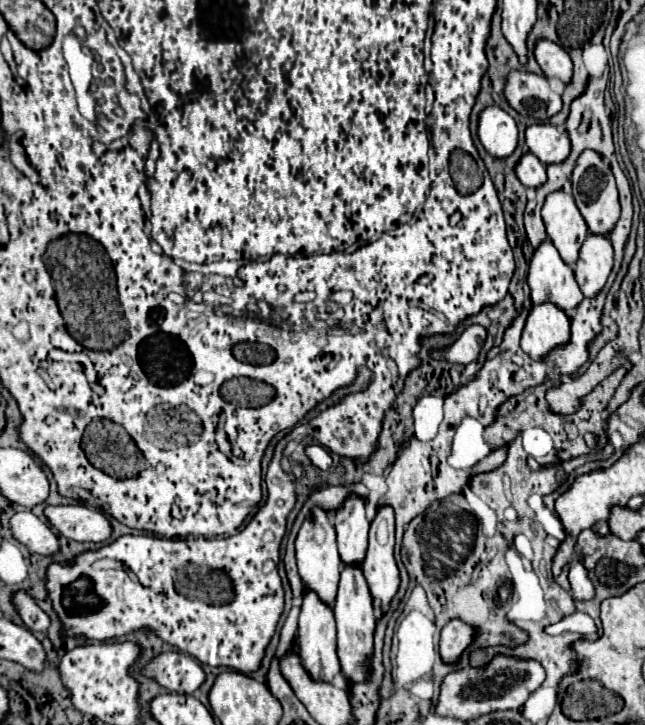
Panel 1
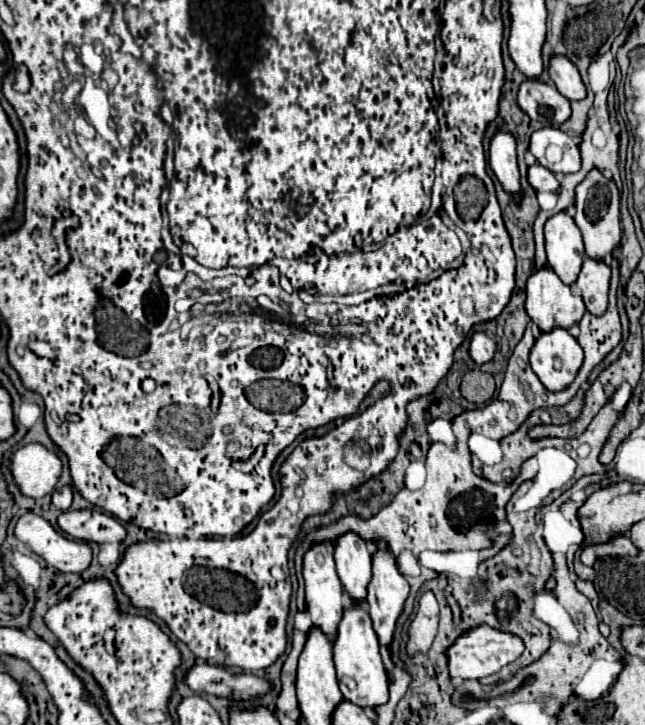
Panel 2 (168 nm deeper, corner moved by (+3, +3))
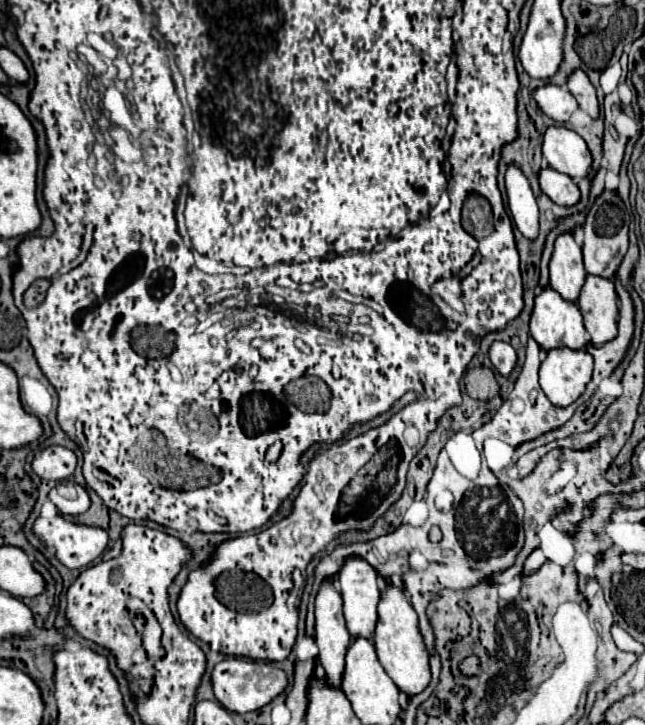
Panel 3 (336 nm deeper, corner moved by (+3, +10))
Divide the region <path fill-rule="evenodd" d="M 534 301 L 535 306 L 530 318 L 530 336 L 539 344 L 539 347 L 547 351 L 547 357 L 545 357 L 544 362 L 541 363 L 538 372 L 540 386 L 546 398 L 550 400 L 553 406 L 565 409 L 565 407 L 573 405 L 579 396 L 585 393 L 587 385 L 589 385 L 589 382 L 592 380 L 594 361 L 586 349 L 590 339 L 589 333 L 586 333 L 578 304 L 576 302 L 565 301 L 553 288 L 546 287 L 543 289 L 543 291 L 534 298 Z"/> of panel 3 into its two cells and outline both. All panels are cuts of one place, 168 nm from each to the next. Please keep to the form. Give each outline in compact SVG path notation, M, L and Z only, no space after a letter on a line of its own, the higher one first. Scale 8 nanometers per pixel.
M546 287L534 298L535 306L530 318L530 336L543 350L586 349L589 333L586 333L583 317L576 302L565 301L553 288Z
M587 349L548 350L539 370L540 386L546 398L565 409L585 393L592 380L594 361Z

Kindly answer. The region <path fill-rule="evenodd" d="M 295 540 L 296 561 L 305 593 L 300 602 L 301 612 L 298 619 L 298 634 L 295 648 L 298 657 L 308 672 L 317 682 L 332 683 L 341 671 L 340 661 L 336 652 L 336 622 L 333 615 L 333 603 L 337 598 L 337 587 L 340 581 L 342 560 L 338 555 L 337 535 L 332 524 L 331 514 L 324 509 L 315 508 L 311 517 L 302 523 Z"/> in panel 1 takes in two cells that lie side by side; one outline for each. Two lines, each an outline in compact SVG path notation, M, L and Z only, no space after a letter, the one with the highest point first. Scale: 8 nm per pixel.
M315 508L311 517L302 523L298 536L295 540L296 561L298 572L302 583L307 591L316 593L320 601L333 607L337 598L337 587L340 581L342 560L338 555L337 535L332 524L331 514L324 512L324 509Z
M305 591L300 602L301 612L298 619L298 634L296 634L295 648L298 657L308 672L308 675L317 682L332 683L334 677L341 671L340 661L336 652L336 622L333 607L327 606L315 592Z

